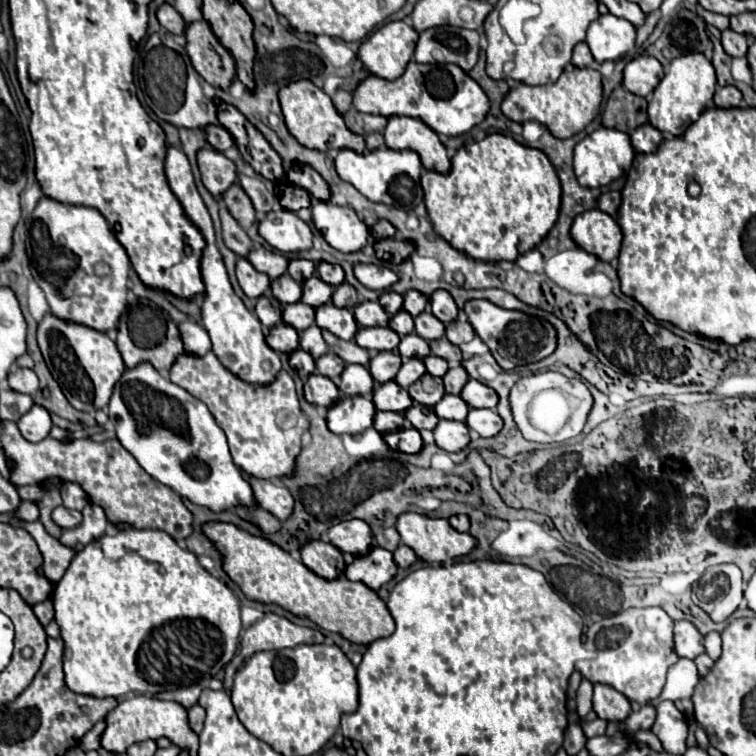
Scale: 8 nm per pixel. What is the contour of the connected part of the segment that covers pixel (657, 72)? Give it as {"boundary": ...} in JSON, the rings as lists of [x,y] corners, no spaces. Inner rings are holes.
{"boundary":[[[642,54],[626,64],[622,84],[636,96],[648,96],[656,88],[662,76],[664,76],[662,64],[654,56]]]}

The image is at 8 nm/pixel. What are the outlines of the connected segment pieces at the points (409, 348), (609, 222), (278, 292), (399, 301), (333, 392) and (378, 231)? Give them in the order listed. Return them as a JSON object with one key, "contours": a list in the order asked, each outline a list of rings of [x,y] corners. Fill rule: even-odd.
{"contours":[[[[412,332],[412,334],[408,334],[408,336],[402,338],[402,342],[398,346],[398,352],[400,352],[400,356],[404,360],[406,358],[420,358],[420,360],[424,360],[426,356],[432,354],[428,342],[424,338],[420,338],[416,332]]],[[[598,208],[578,214],[574,218],[570,234],[580,248],[604,262],[610,262],[620,252],[622,230],[612,216]]],[[[284,274],[276,280],[272,280],[270,284],[270,290],[274,294],[274,298],[282,304],[294,304],[294,302],[300,302],[300,294],[302,294],[302,286],[290,276],[290,274]]],[[[384,292],[378,302],[380,302],[380,306],[392,316],[392,314],[396,314],[398,310],[402,310],[404,298],[402,298],[400,294],[396,294],[396,292]]],[[[312,374],[308,378],[308,382],[304,384],[304,396],[310,404],[328,408],[340,400],[340,390],[330,378],[326,378],[322,374]]],[[[378,220],[378,224],[372,226],[372,236],[382,240],[382,238],[394,238],[396,236],[396,228],[388,222],[388,220]]]]}

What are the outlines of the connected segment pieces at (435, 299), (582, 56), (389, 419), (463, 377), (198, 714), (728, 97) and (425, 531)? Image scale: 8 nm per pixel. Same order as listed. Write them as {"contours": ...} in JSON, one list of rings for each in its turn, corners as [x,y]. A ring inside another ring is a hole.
{"contours":[[[[436,290],[432,296],[430,296],[430,310],[432,314],[442,320],[444,324],[448,322],[454,322],[458,318],[458,306],[454,302],[454,298],[446,292],[446,290]]],[[[586,42],[576,44],[574,54],[572,54],[572,64],[580,66],[580,68],[588,68],[592,62],[594,62],[594,58],[592,58],[592,52],[590,52],[588,44]]],[[[376,412],[374,428],[382,434],[390,434],[390,432],[400,430],[402,422],[404,422],[404,416],[398,412]]],[[[456,366],[456,368],[450,368],[446,374],[444,374],[444,388],[446,392],[450,394],[456,394],[460,396],[462,394],[462,388],[464,388],[464,382],[468,382],[468,372],[464,366]]],[[[192,706],[190,710],[188,710],[188,722],[190,722],[190,728],[192,728],[192,732],[200,732],[202,730],[202,724],[204,724],[204,708],[202,706]]],[[[722,86],[714,94],[714,104],[718,108],[732,108],[732,106],[744,106],[742,92],[736,86]]],[[[406,512],[398,518],[398,524],[396,524],[400,536],[402,536],[402,544],[410,546],[418,558],[430,562],[430,564],[436,564],[436,566],[442,566],[458,556],[466,556],[470,554],[474,548],[476,548],[476,538],[472,538],[470,534],[460,534],[456,532],[448,520],[444,518],[428,518],[424,514],[414,514],[414,512]]]]}

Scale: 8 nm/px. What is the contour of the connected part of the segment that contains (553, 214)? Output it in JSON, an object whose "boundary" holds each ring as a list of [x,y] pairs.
{"boundary":[[[490,134],[480,142],[462,146],[454,154],[448,174],[424,172],[420,182],[424,188],[424,204],[428,206],[428,216],[436,232],[456,250],[474,260],[514,262],[520,254],[536,248],[544,240],[560,210],[560,180],[556,178],[556,170],[548,156],[536,148],[518,144],[514,138],[504,134]]]}

